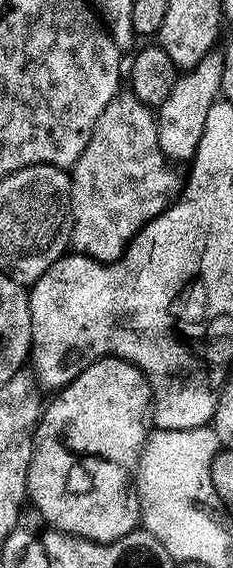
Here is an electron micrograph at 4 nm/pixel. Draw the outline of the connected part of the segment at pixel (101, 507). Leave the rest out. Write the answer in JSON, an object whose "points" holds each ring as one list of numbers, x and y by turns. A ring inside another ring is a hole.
{"points":[[101,358,93,362,76,380,72,380,61,390,53,395,54,398,45,407,40,423,40,433,37,435,38,453,34,455,34,469,32,471,32,502,38,505,42,518,55,530,63,530,65,534,71,534,77,538,87,538,93,542,115,542,120,536,139,529,142,516,142,503,140,490,136,485,136,475,144,462,144,455,148,450,148,443,152,438,152,399,150,397,150,385,145,376,123,358]]}

